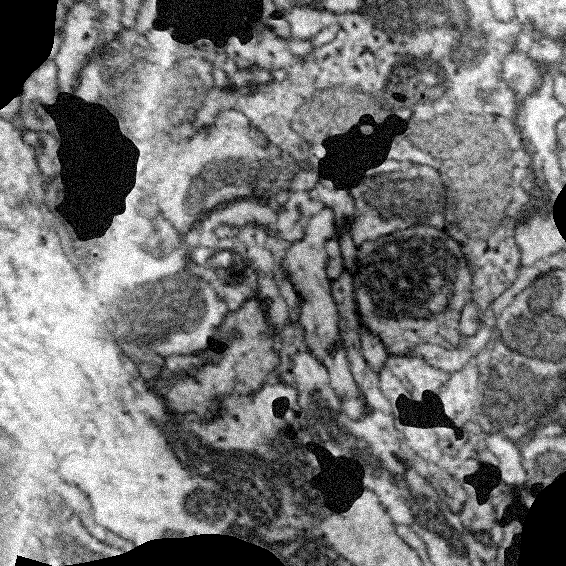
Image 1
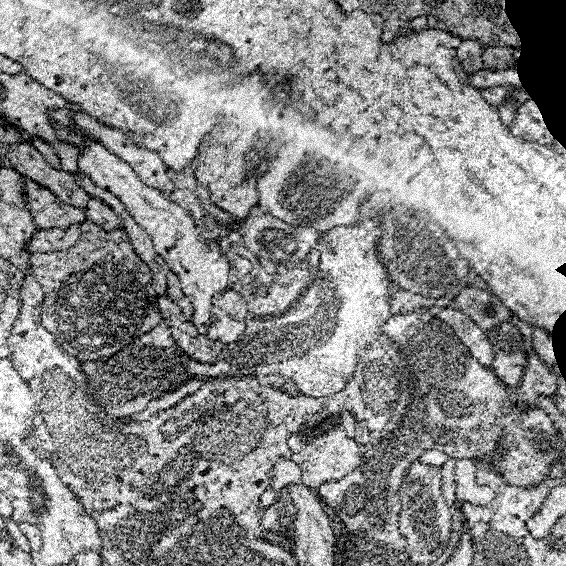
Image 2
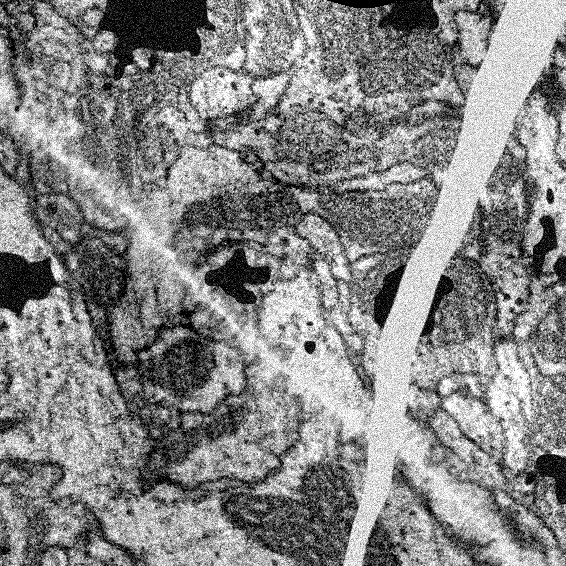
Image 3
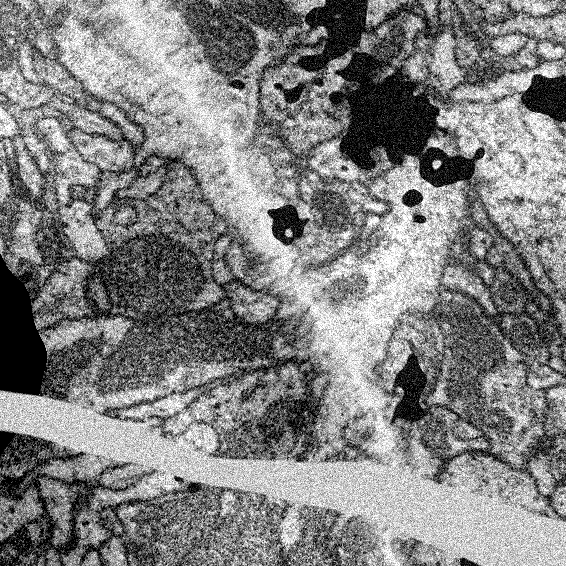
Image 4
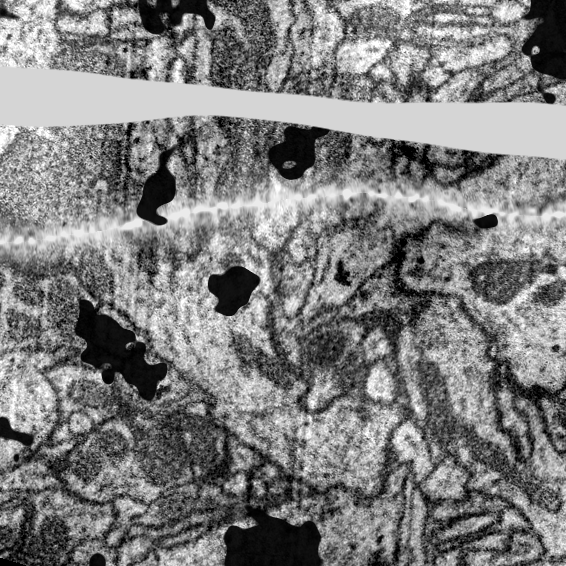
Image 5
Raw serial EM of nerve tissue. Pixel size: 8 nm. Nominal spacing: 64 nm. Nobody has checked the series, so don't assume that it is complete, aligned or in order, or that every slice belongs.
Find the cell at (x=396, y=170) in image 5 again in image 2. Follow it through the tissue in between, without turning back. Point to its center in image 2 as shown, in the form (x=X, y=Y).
(x=46, y=241)

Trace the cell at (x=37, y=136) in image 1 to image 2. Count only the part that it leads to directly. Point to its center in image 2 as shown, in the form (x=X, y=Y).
(x=484, y=307)

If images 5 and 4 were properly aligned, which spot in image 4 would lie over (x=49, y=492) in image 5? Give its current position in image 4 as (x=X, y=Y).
(x=542, y=441)

